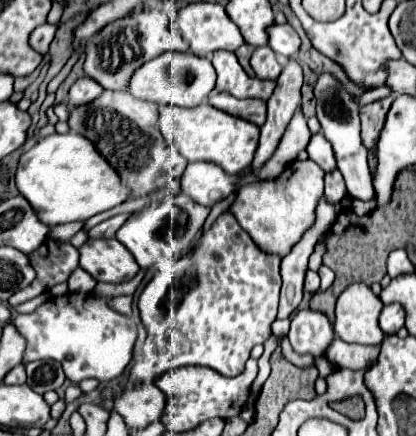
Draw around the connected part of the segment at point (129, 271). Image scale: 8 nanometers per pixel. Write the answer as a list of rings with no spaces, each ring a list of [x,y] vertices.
[[[89,240],[79,248],[79,266],[87,270],[97,282],[127,282],[139,266],[135,258],[119,240]]]

